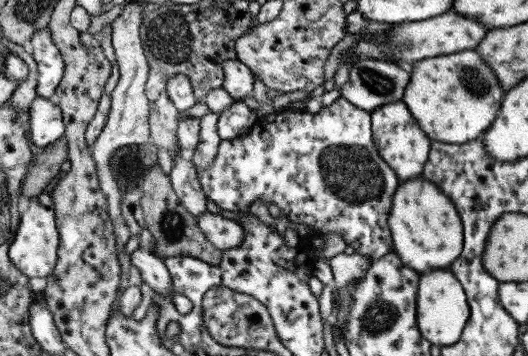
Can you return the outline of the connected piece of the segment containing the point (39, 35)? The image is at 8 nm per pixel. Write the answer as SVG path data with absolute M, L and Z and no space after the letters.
M47 28L34 32L27 44L31 48L32 59L38 72L35 94L37 97L53 100L54 90L63 76L63 61L58 48L54 46Z

